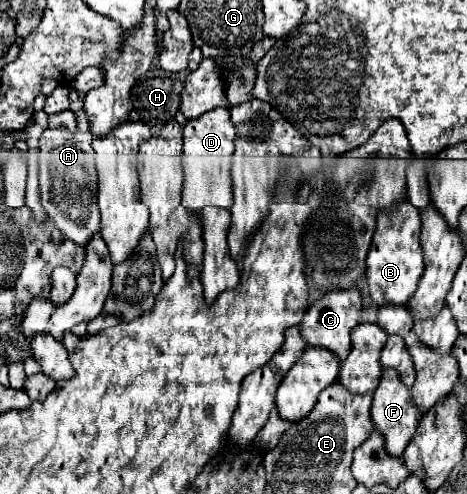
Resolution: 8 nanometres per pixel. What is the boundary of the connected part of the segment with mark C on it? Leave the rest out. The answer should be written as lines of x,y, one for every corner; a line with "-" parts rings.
336,289
336,291
326,293
322,299
318,299
316,303
312,303
308,307
304,321
300,323
300,331
302,331
304,339
308,341
308,345
326,347
344,361
344,357
348,357
348,349
350,349
350,331
352,331
352,327
358,325
360,315
362,315
362,293
358,289
352,289
352,291

